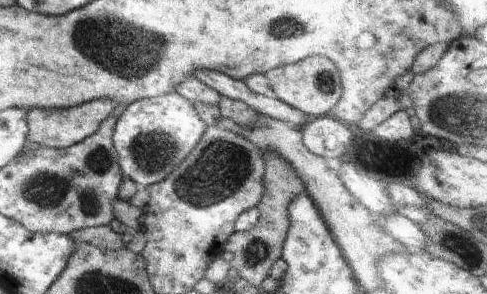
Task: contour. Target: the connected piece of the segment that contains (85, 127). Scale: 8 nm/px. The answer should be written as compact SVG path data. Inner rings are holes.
M88 102L76 108L68 110L32 110L28 112L28 140L42 144L42 146L54 146L54 148L68 148L86 136L94 134L98 126L108 118L112 112L114 104L112 102Z

